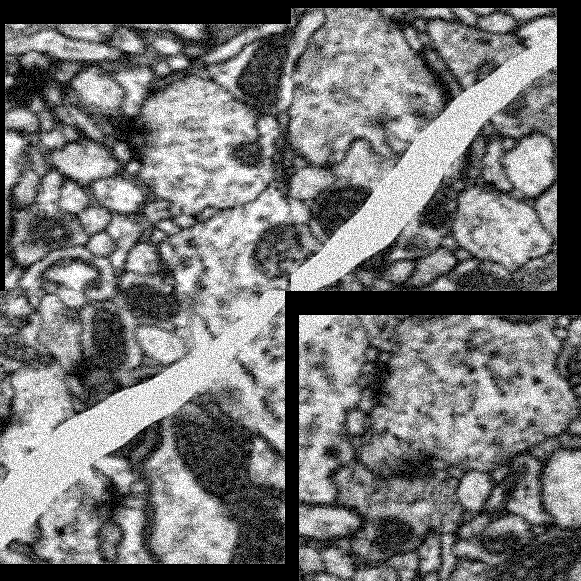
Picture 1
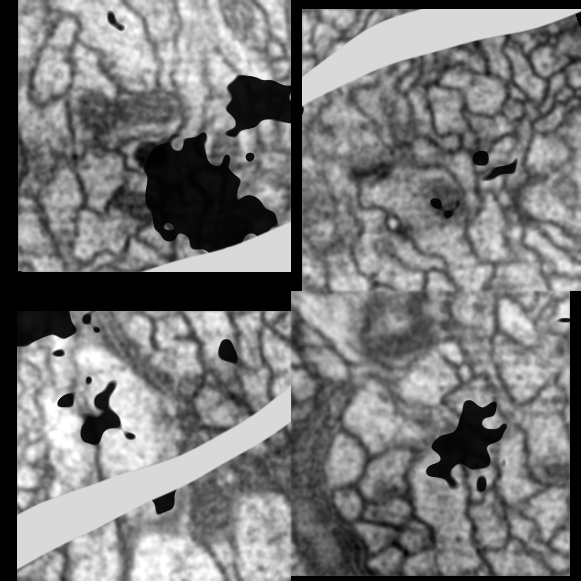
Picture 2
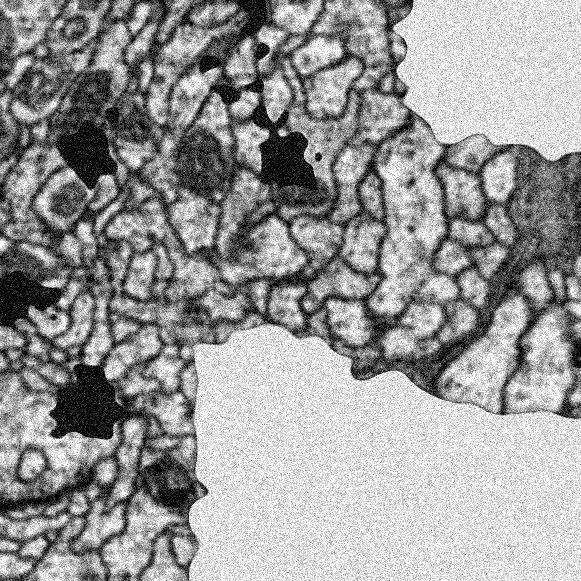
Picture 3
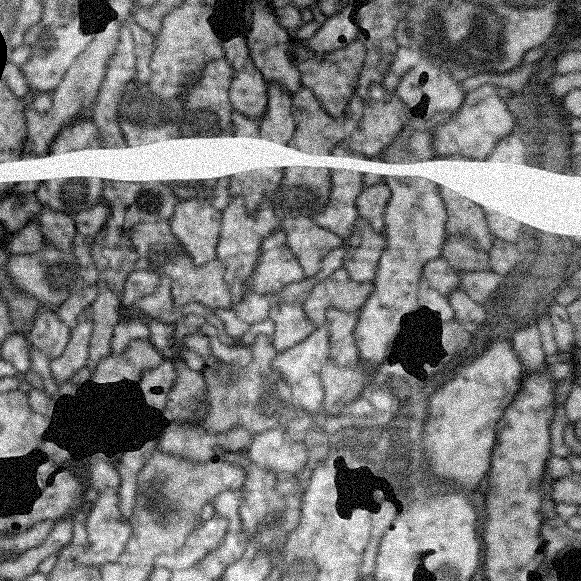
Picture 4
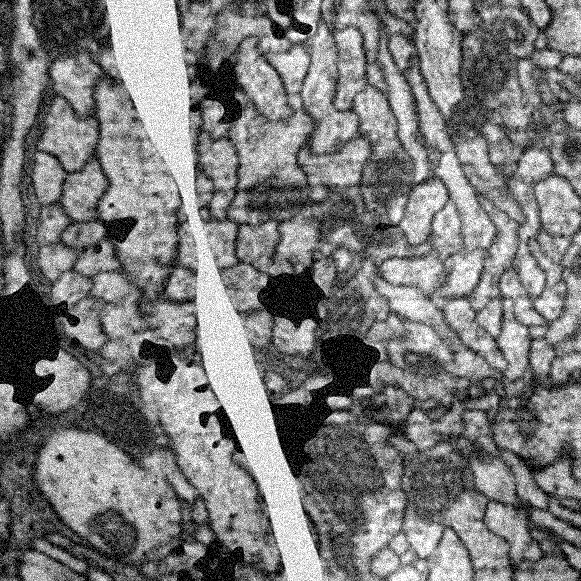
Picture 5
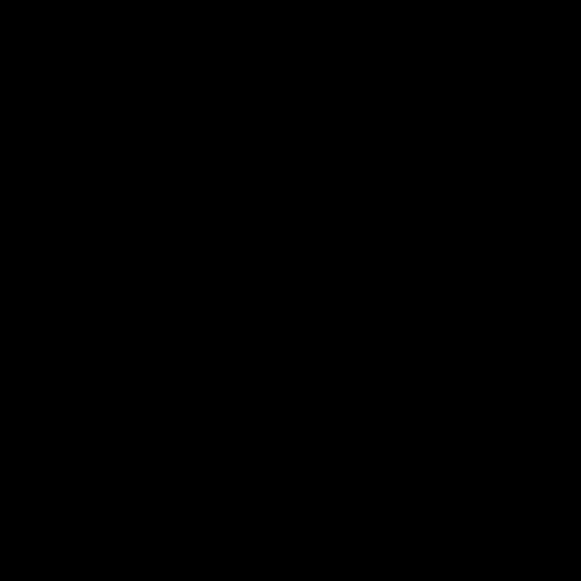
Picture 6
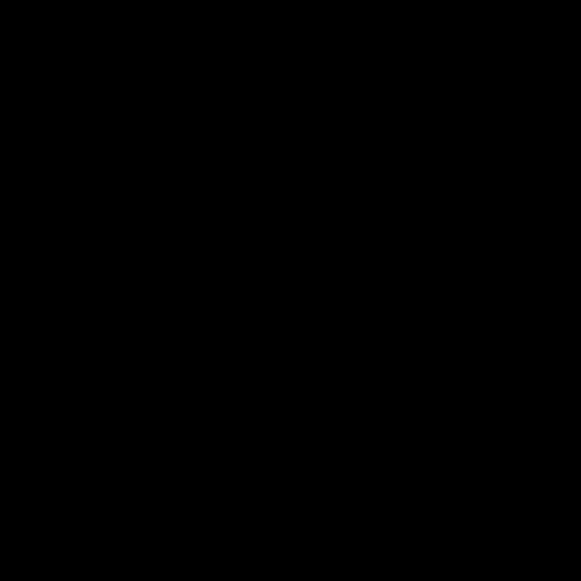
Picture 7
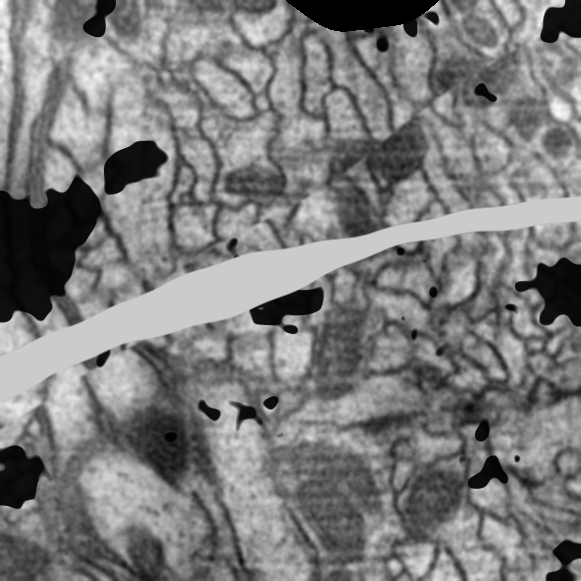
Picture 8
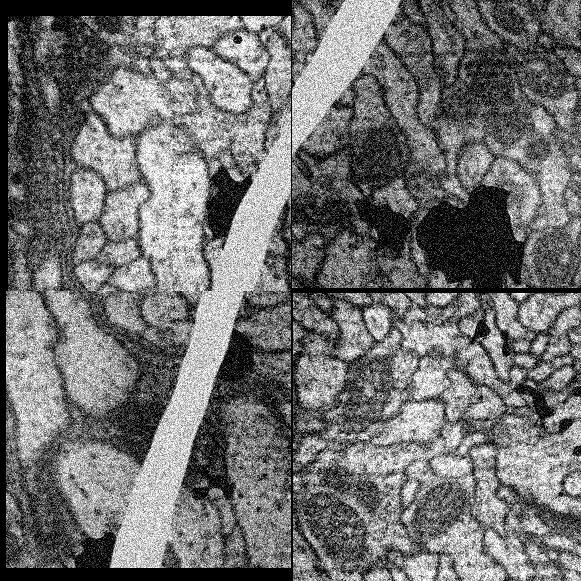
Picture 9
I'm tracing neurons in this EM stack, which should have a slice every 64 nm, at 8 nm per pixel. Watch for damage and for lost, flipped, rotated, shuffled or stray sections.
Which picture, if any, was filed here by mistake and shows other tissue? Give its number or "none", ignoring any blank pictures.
1

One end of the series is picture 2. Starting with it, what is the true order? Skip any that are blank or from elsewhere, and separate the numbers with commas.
2, 4, 3, 9, 8, 5

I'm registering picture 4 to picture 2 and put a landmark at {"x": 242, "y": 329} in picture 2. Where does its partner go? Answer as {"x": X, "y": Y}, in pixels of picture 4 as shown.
{"x": 347, "y": 330}

